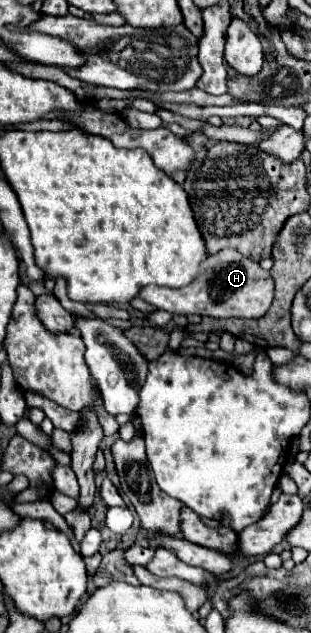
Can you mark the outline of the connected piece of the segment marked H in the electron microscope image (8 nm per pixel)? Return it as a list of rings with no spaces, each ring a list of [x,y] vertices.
[[[225,248],[209,256],[201,264],[197,280],[193,280],[189,286],[179,290],[147,286],[141,290],[139,296],[145,302],[169,314],[199,314],[199,316],[211,316],[211,318],[257,320],[267,314],[273,302],[273,278],[267,270],[259,266],[259,262],[245,258],[233,248]]]

